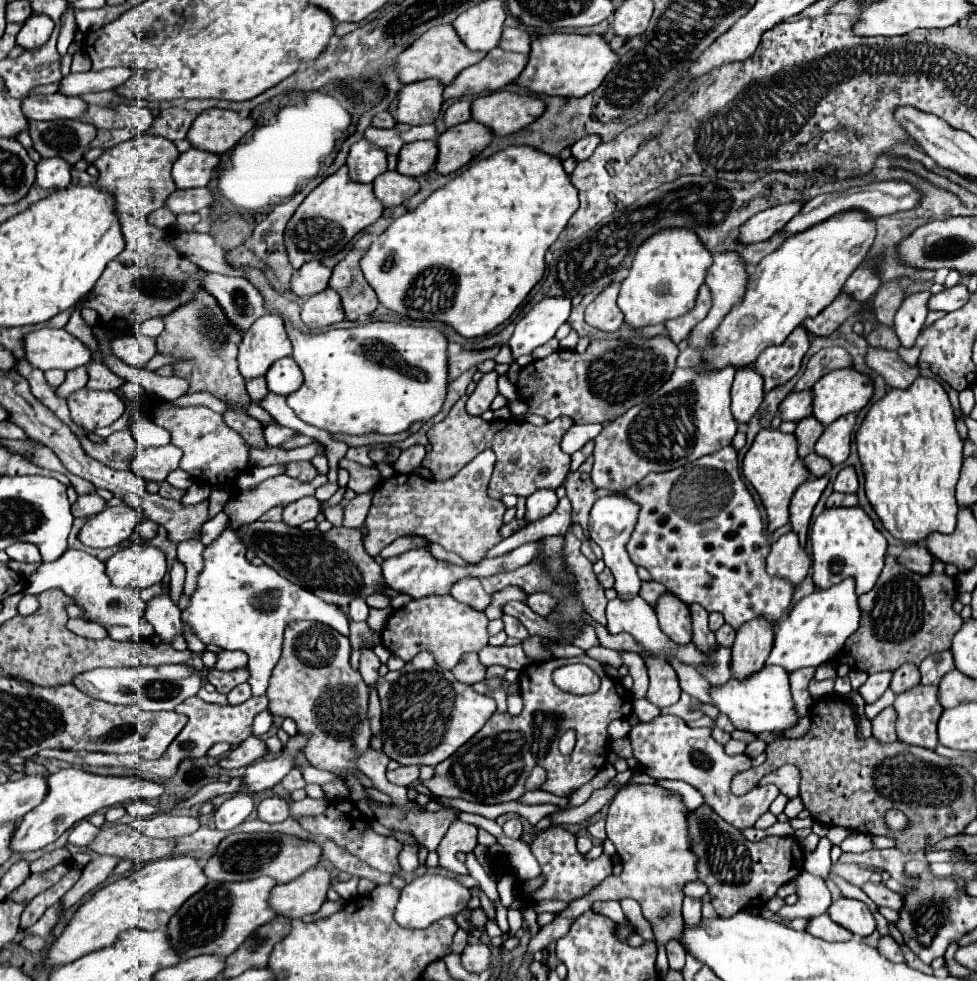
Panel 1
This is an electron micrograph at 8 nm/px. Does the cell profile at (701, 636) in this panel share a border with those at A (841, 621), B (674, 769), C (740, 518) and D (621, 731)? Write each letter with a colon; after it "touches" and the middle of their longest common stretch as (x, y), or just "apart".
A: apart
B: apart
C: touches (701, 606)
D: apart

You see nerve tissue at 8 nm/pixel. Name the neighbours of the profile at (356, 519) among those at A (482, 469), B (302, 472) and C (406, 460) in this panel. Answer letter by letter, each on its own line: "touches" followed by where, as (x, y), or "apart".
A: touches (369, 507)
B: apart
C: apart

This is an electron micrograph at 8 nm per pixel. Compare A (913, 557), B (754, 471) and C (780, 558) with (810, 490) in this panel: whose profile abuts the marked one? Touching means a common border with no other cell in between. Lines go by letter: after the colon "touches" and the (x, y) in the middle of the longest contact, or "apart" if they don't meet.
A: apart
B: touches (793, 495)
C: touches (798, 538)

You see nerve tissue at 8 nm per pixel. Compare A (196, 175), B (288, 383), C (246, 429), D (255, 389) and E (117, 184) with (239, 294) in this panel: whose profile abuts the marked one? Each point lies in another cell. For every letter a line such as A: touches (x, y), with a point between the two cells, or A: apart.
A: apart
B: apart
C: touches (223, 312)
D: apart
E: touches (203, 281)

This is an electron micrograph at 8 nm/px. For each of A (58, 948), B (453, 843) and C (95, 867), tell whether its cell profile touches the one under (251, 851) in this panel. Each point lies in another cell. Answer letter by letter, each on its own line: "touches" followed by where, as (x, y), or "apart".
A: touches (204, 873)
B: apart
C: apart

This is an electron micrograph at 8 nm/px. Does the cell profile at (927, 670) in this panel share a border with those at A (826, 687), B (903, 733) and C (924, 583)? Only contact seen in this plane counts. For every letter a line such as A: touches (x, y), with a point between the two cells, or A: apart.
A: apart
B: touches (928, 684)
C: touches (932, 654)

